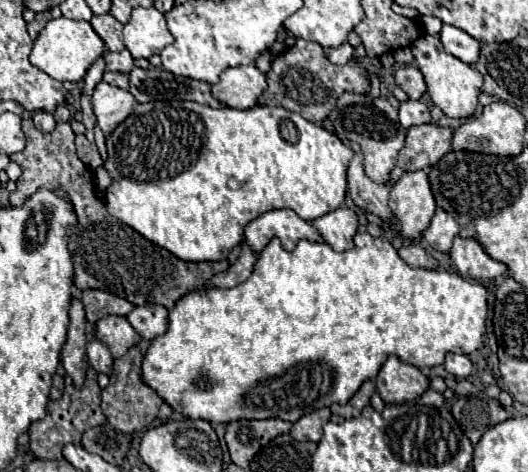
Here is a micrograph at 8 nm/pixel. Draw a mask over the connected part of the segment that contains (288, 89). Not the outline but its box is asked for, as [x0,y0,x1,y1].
[260,40,370,124]

